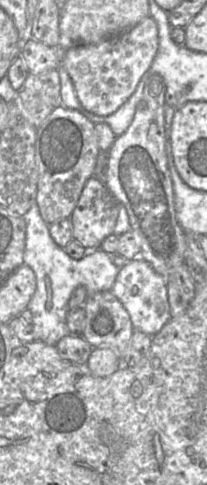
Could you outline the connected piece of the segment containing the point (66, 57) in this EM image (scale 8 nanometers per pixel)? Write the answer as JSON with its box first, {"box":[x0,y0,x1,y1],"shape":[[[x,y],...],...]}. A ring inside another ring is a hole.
{"box":[62,16,159,116],"shape":[[[151,16],[145,17],[130,30],[94,45],[78,45],[63,51],[62,66],[69,74],[82,106],[98,116],[116,112],[133,94],[142,76],[149,70],[159,47],[158,27]]]}

